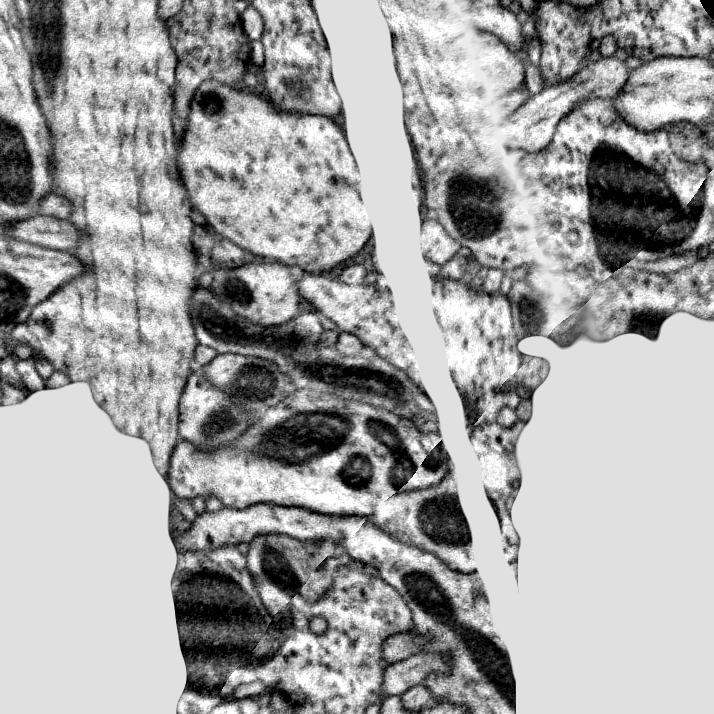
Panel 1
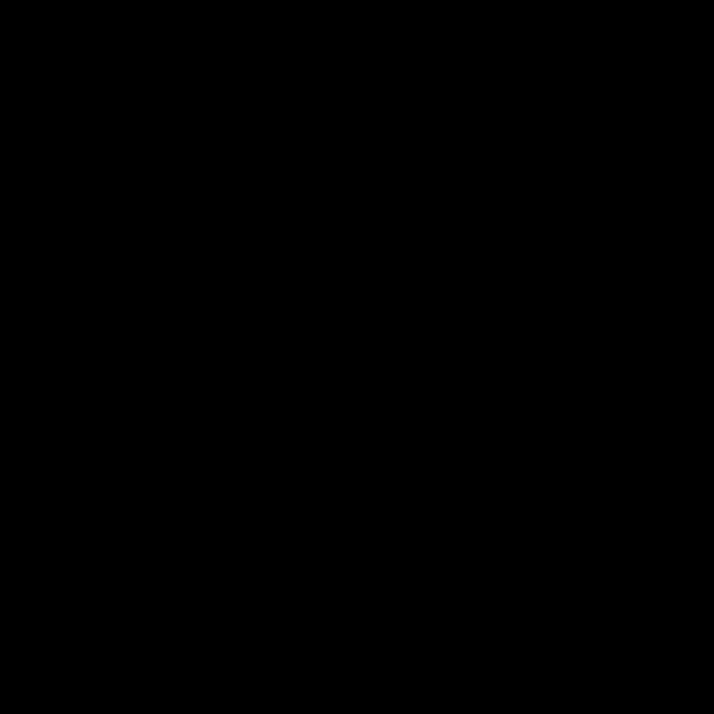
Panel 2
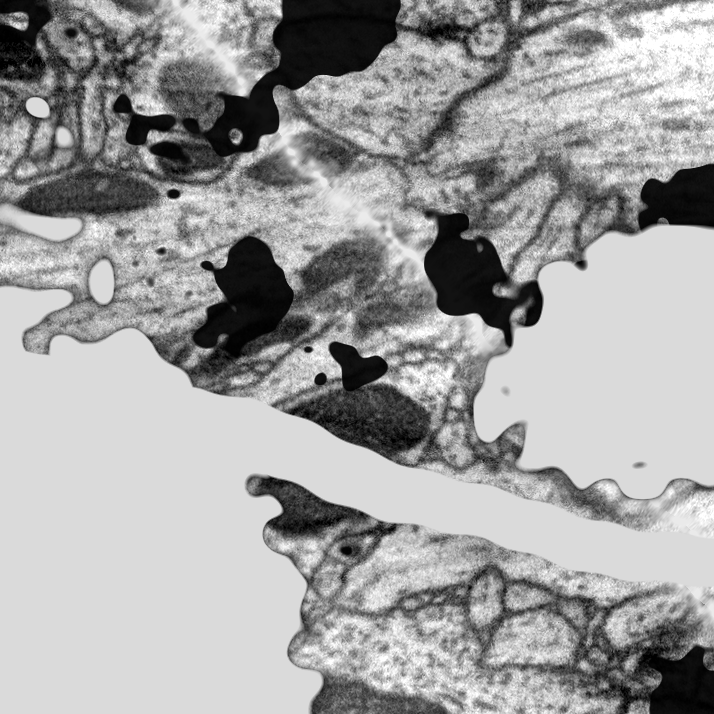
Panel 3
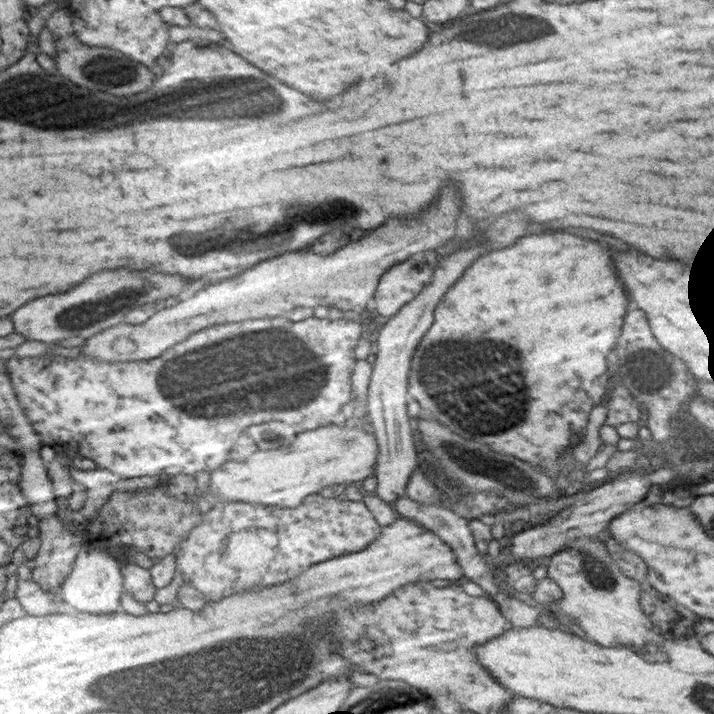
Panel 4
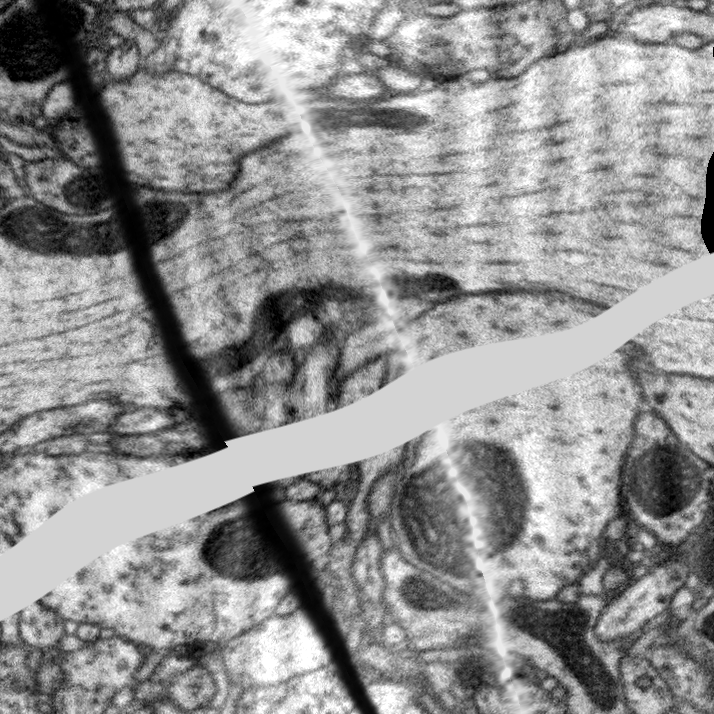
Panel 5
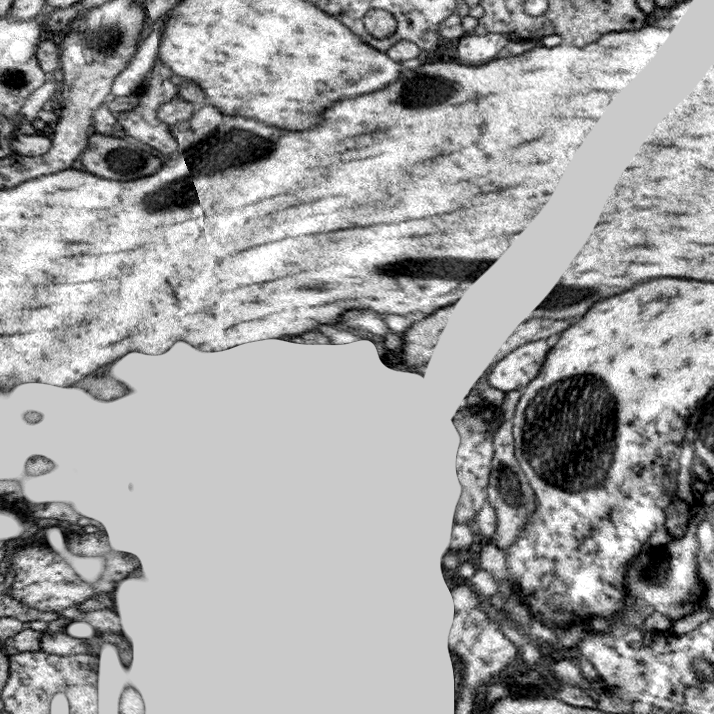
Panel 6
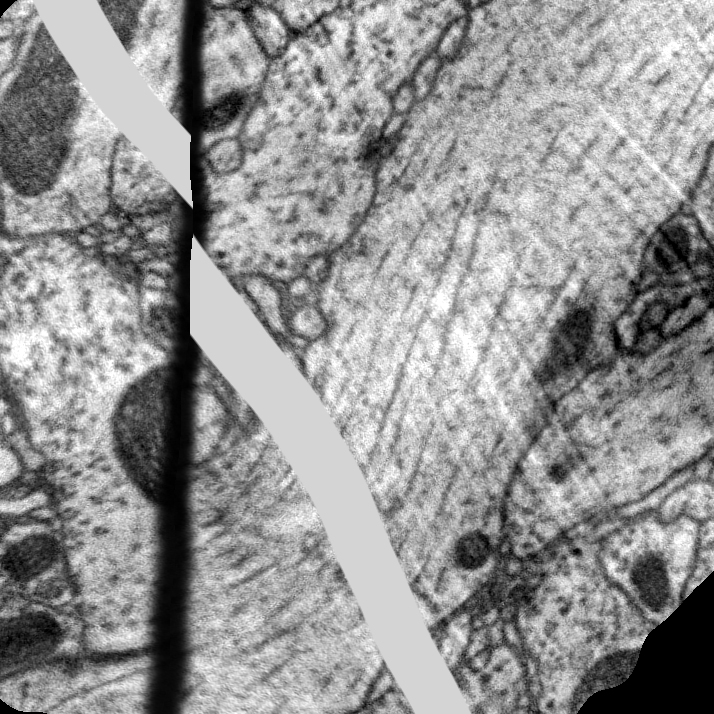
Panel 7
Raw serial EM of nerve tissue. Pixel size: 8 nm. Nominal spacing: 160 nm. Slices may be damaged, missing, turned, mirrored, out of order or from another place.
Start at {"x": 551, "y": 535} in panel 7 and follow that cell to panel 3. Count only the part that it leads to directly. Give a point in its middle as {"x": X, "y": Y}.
{"x": 390, "y": 89}

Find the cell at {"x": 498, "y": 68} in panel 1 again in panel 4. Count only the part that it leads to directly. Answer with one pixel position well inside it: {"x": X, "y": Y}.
{"x": 241, "y": 658}

